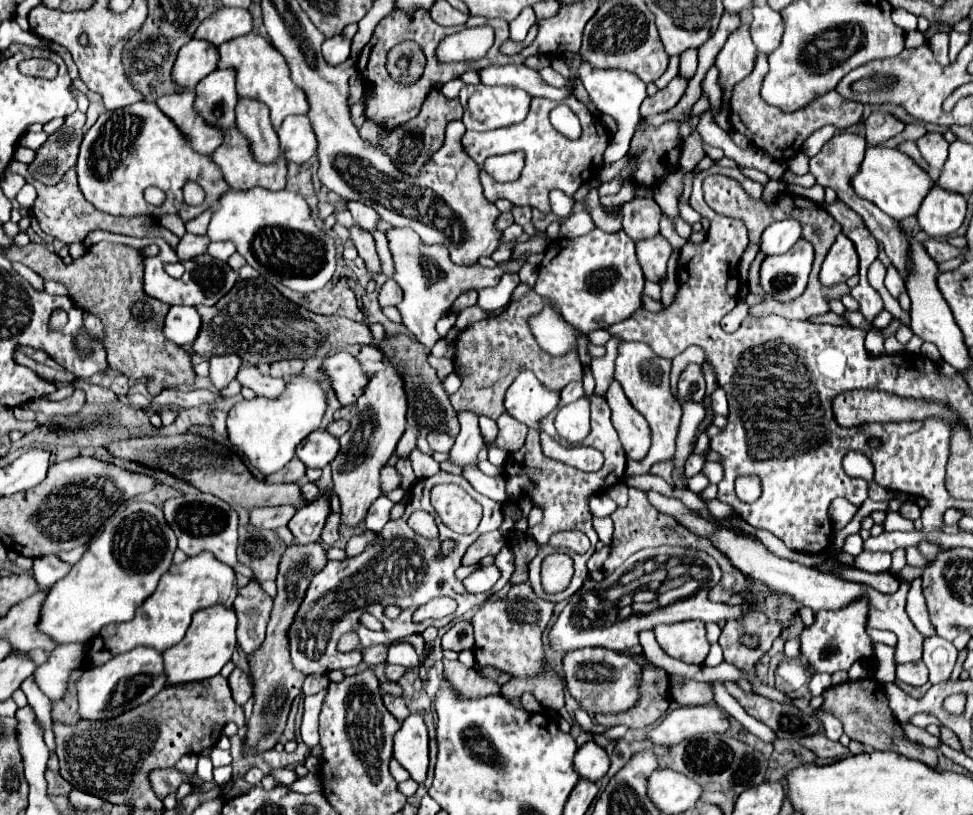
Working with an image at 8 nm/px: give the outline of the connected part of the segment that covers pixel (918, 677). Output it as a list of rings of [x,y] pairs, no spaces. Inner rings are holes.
[[[922,660],[898,664],[896,666],[896,680],[902,680],[902,682],[912,684],[912,686],[922,686],[928,682],[928,668]]]

